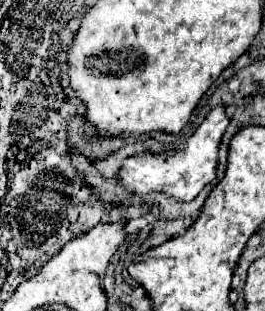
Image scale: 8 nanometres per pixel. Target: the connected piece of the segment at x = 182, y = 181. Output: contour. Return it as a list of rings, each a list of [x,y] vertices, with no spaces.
[[[213,107],[207,117],[197,125],[195,133],[187,139],[187,145],[183,151],[165,151],[159,155],[153,153],[143,153],[135,155],[123,161],[119,173],[117,173],[117,183],[135,195],[147,195],[147,193],[163,193],[175,201],[193,201],[199,191],[215,179],[215,169],[217,169],[217,147],[221,141],[221,135],[225,133],[229,125],[229,117],[225,115],[225,107]]]

